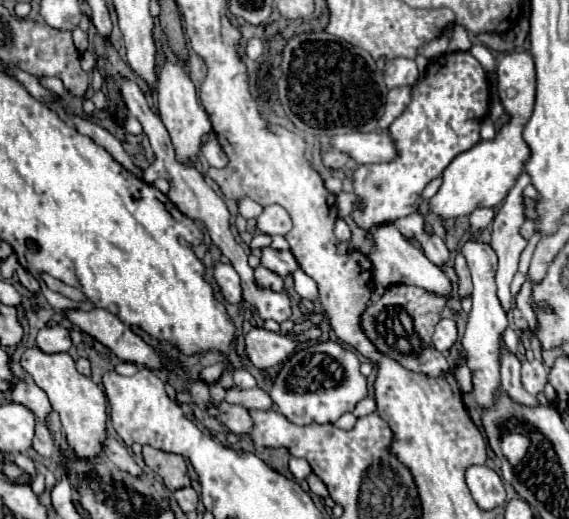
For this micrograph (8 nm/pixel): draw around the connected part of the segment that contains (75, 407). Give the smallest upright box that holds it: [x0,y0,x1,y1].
[22,347,106,457]

